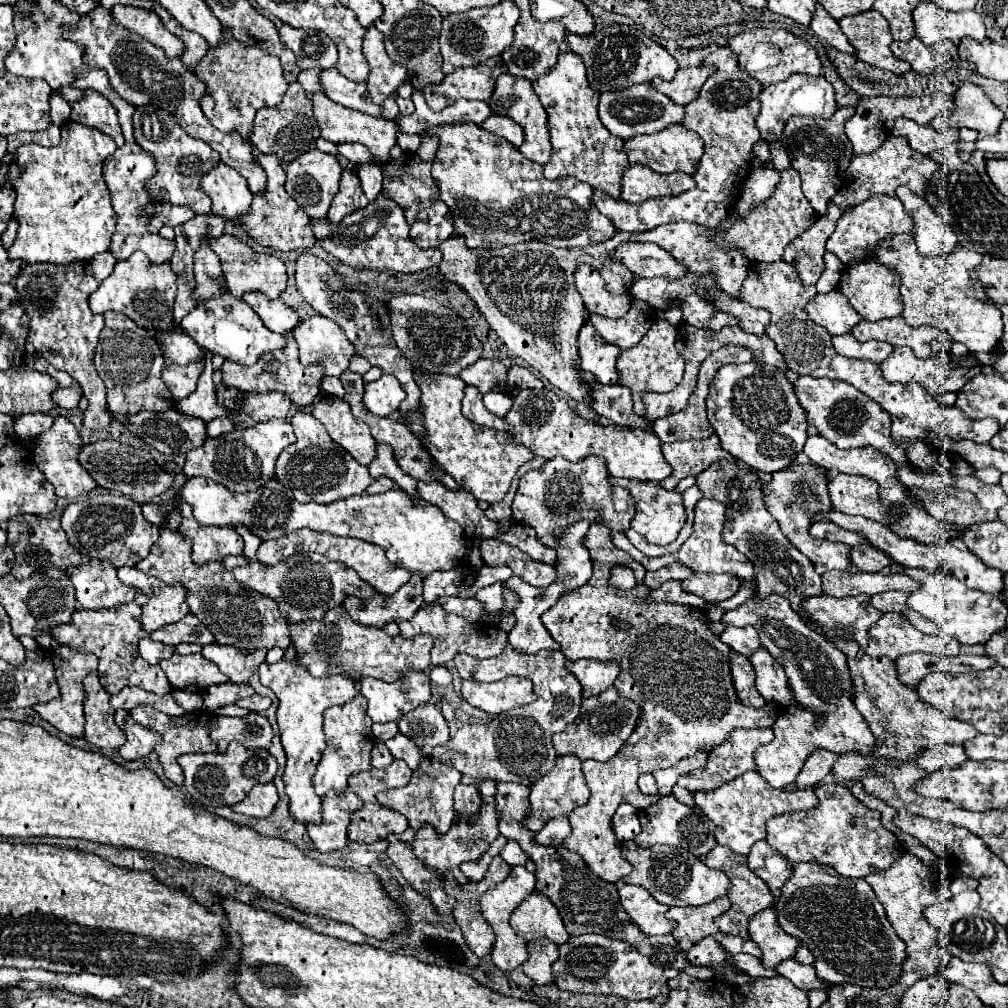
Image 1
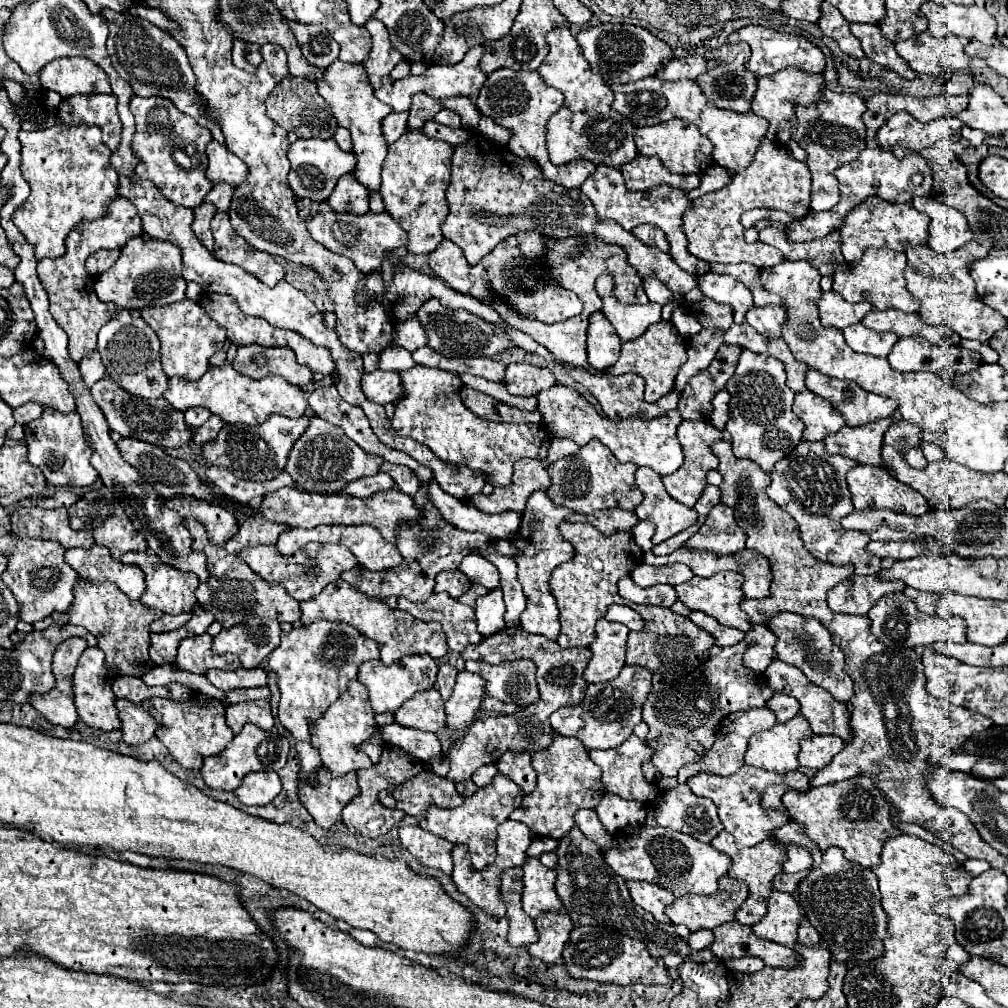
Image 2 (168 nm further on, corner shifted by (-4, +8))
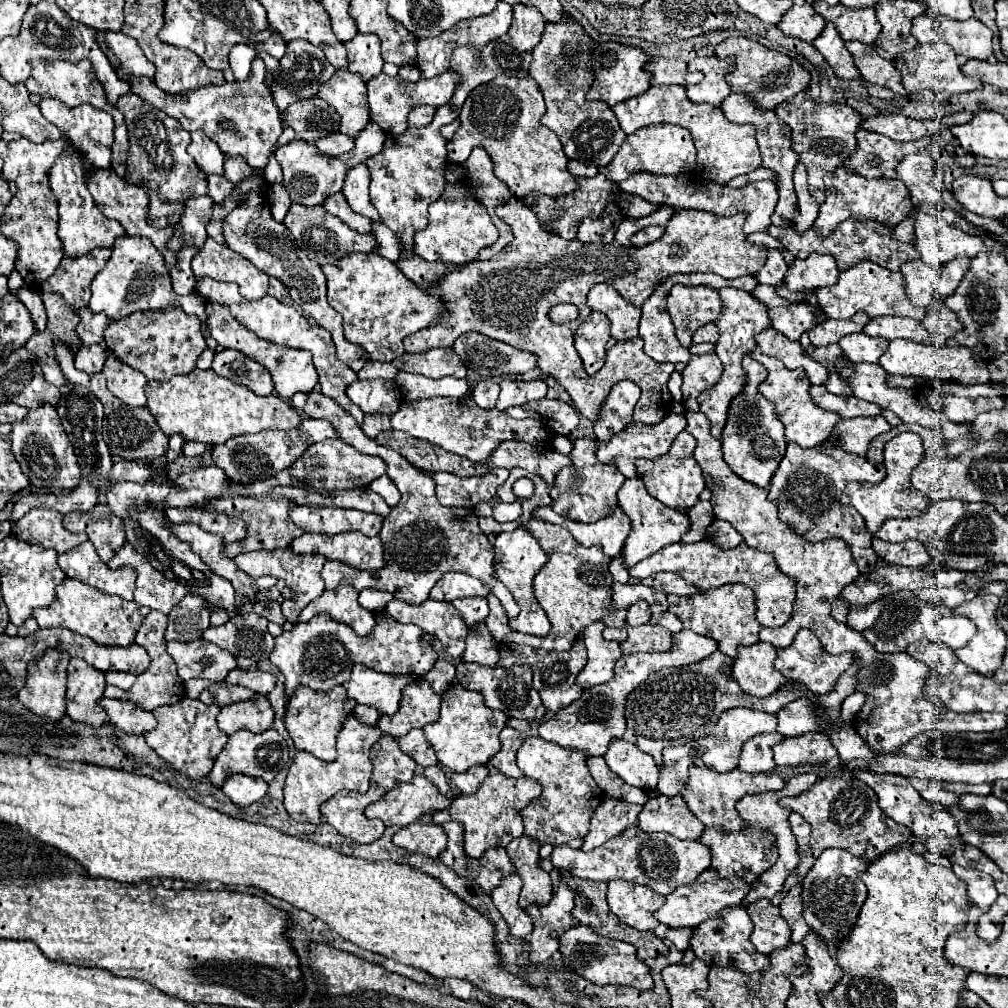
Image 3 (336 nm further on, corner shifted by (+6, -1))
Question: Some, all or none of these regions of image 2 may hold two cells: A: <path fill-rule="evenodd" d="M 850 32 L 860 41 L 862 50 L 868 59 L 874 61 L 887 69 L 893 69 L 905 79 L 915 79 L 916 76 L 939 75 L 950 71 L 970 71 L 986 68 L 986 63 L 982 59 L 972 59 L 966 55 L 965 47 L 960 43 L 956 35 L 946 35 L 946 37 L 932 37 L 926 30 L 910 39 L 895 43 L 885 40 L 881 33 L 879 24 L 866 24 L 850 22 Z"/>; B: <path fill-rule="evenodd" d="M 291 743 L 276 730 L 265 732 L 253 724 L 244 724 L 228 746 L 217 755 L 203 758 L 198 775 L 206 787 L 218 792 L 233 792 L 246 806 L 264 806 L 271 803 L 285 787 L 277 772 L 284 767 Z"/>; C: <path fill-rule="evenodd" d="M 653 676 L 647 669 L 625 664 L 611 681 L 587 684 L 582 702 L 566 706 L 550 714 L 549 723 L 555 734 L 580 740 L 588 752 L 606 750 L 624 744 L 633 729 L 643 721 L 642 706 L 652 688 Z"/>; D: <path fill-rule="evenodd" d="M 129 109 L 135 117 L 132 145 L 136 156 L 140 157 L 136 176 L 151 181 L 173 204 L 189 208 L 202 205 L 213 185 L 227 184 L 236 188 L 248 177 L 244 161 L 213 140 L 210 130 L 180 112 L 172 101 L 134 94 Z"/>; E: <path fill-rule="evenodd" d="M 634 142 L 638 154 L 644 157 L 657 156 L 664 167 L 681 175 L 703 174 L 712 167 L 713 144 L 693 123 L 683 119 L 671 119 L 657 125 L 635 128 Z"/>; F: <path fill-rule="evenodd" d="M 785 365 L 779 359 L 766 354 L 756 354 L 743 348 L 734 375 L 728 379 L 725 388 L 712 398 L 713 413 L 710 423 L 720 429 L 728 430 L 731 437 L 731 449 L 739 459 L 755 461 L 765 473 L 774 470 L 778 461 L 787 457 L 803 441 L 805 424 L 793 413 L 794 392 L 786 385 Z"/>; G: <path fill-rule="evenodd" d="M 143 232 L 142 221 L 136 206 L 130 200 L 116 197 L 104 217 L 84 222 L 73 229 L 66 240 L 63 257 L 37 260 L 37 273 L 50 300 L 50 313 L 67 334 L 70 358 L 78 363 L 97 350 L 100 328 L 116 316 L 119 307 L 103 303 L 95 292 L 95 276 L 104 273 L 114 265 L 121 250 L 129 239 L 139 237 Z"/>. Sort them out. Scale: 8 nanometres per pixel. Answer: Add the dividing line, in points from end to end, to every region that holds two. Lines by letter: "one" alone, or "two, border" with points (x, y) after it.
A: two, border (895, 44), (895, 50), (917, 75)
B: two, border (276, 772), (270, 769), (250, 772), (240, 782), (235, 791)
C: one
D: two, border (212, 140), (205, 145), (204, 151), (208, 162), (205, 176), (213, 184)
E: one
F: two, border (724, 389), (729, 395), (728, 418), (724, 425), (725, 428)
G: two, border (118, 250), (100, 248), (85, 261), (85, 269), (94, 276)

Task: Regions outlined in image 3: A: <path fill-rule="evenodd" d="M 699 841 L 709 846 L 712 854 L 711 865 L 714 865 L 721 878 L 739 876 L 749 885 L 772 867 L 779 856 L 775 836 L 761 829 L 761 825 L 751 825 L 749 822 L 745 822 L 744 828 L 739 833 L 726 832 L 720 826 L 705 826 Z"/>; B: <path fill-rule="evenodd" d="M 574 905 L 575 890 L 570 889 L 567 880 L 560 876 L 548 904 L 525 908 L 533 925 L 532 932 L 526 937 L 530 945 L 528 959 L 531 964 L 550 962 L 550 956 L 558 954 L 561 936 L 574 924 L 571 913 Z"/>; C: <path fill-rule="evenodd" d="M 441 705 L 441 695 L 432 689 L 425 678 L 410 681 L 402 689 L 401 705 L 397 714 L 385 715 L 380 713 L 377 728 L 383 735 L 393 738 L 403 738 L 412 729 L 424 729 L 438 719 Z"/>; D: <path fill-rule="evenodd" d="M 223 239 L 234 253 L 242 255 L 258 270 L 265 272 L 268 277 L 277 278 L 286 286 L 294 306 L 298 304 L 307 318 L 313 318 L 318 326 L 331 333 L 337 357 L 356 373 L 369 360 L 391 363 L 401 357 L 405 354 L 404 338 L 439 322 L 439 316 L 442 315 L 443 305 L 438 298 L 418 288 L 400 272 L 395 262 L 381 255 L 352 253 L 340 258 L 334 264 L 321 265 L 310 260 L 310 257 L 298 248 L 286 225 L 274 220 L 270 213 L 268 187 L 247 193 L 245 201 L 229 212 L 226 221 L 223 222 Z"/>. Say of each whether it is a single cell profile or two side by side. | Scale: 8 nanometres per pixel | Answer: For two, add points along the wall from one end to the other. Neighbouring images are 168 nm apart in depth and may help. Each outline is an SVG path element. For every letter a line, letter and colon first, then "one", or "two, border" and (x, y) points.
A: one
B: one
C: one
D: two, border (320, 265), (325, 278), (326, 299), (341, 316), (344, 336), (359, 345), (369, 359)

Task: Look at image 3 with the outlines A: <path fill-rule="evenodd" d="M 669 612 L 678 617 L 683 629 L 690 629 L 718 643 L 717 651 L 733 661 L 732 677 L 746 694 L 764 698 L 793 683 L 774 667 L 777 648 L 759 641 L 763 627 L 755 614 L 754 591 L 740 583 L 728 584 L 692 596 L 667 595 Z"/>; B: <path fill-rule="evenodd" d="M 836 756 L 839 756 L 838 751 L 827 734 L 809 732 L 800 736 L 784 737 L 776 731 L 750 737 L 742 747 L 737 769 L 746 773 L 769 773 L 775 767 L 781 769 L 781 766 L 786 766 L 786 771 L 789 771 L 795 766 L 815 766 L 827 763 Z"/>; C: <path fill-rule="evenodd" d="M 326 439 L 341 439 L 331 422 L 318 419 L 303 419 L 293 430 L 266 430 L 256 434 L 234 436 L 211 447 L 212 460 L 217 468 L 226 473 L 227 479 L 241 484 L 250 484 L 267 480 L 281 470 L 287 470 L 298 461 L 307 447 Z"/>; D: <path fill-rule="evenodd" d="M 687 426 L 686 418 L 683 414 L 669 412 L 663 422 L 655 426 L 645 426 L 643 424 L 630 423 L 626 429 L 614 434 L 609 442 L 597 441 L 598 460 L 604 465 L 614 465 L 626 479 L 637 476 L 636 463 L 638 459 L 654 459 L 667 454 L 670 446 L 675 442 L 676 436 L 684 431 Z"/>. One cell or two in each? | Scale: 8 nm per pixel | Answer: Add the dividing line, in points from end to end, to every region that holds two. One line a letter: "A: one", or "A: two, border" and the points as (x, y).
A: two, border (759, 641), (750, 645), (741, 645), (737, 649), (738, 654), (734, 661)
B: two, border (785, 737), (771, 746), (773, 762), (777, 766)
C: one
D: one

